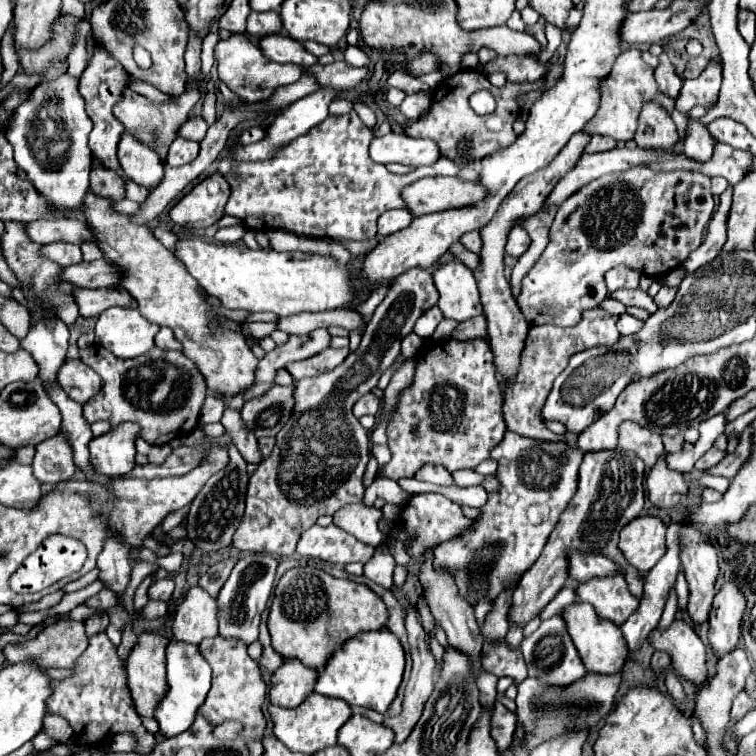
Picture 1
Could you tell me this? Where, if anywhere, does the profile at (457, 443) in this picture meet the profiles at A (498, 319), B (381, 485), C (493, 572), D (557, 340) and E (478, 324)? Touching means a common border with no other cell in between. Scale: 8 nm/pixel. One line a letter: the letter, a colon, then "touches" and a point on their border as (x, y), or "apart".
A: touches (493, 362)
B: touches (388, 477)
C: touches (497, 444)
D: touches (501, 410)
E: touches (472, 338)

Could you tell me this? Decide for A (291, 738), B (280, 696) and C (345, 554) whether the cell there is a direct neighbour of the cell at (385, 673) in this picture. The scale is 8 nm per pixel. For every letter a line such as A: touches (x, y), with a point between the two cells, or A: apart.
A: touches (336, 698)
B: touches (316, 682)
C: apart

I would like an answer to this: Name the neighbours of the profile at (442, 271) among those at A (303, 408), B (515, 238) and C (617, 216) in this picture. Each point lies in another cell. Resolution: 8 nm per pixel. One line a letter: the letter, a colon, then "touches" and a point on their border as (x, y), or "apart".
A: touches (434, 285)
B: apart
C: apart

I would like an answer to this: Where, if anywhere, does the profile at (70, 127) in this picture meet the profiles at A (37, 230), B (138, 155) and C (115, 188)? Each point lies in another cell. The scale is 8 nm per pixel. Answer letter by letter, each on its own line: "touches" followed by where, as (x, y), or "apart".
A: touches (65, 217)
B: apart
C: touches (90, 172)

